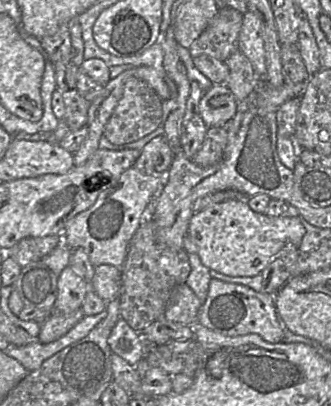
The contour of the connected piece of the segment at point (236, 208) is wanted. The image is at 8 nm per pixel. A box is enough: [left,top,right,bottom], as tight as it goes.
[188,200,306,277]

